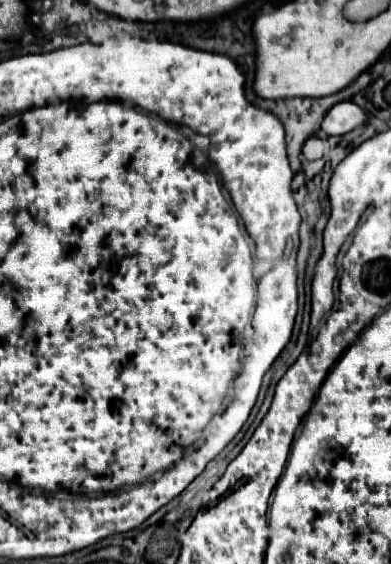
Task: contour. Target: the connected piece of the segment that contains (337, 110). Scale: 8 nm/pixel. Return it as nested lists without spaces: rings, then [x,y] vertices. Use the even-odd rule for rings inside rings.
[[[341,102],[333,106],[321,122],[323,132],[327,134],[347,134],[359,126],[367,124],[367,114],[353,102]]]

